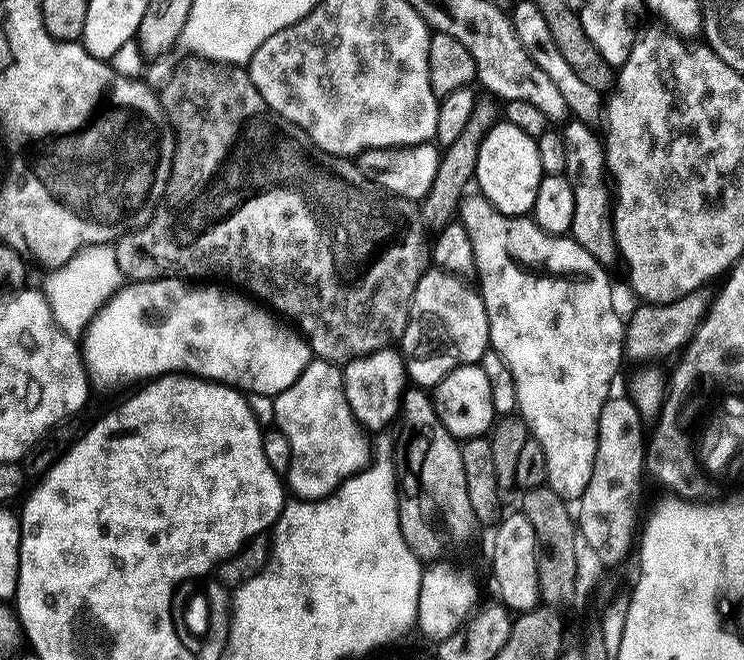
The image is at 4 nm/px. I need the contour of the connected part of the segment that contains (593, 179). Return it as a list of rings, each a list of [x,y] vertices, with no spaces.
[[[575,118],[569,119],[569,124],[562,128],[564,145],[568,151],[568,166],[566,175],[572,181],[572,189],[574,190],[574,222],[572,223],[571,237],[578,241],[585,250],[588,251],[601,264],[608,266],[617,255],[616,237],[612,233],[612,213],[613,213],[613,197],[610,195],[610,180],[606,175],[606,148],[600,140],[595,136],[593,129],[587,124],[583,124],[581,120]]]

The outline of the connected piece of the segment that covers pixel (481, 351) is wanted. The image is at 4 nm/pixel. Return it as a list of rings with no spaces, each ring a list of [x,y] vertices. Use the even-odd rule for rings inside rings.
[[[435,266],[422,274],[414,290],[410,314],[398,348],[404,358],[404,371],[417,389],[432,390],[446,374],[467,364],[479,364],[489,351],[488,315],[484,298],[475,287]]]

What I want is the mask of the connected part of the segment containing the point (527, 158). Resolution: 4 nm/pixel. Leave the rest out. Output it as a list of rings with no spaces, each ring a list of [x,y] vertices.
[[[498,122],[484,135],[482,150],[478,150],[474,184],[480,187],[477,188],[479,195],[486,197],[502,214],[527,217],[534,206],[543,175],[536,141],[522,134],[518,126]]]

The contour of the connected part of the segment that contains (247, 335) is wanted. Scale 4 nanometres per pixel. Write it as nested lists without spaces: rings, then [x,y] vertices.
[[[180,278],[138,280],[125,283],[105,300],[82,337],[84,366],[95,387],[97,384],[100,388],[120,388],[135,380],[144,382],[165,374],[191,374],[227,384],[244,394],[257,392],[275,398],[300,377],[313,354],[299,331],[288,332],[289,325],[277,319],[267,307],[257,306],[247,295],[231,287],[195,288],[192,284],[195,283]]]

